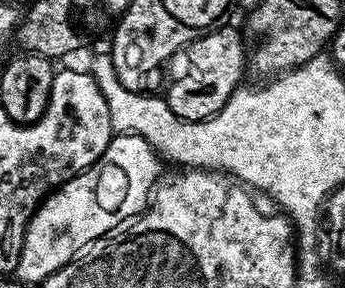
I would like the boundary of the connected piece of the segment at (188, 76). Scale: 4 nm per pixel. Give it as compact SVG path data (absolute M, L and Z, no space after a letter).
M231 27L216 29L172 54L166 65L167 80L168 77L172 80L168 85L166 100L170 111L174 111L174 115L187 121L204 121L208 117L214 117L216 112L230 99L233 91L241 88L243 81L240 80L244 77L244 69L246 73L246 41L241 30L236 29L231 29Z

